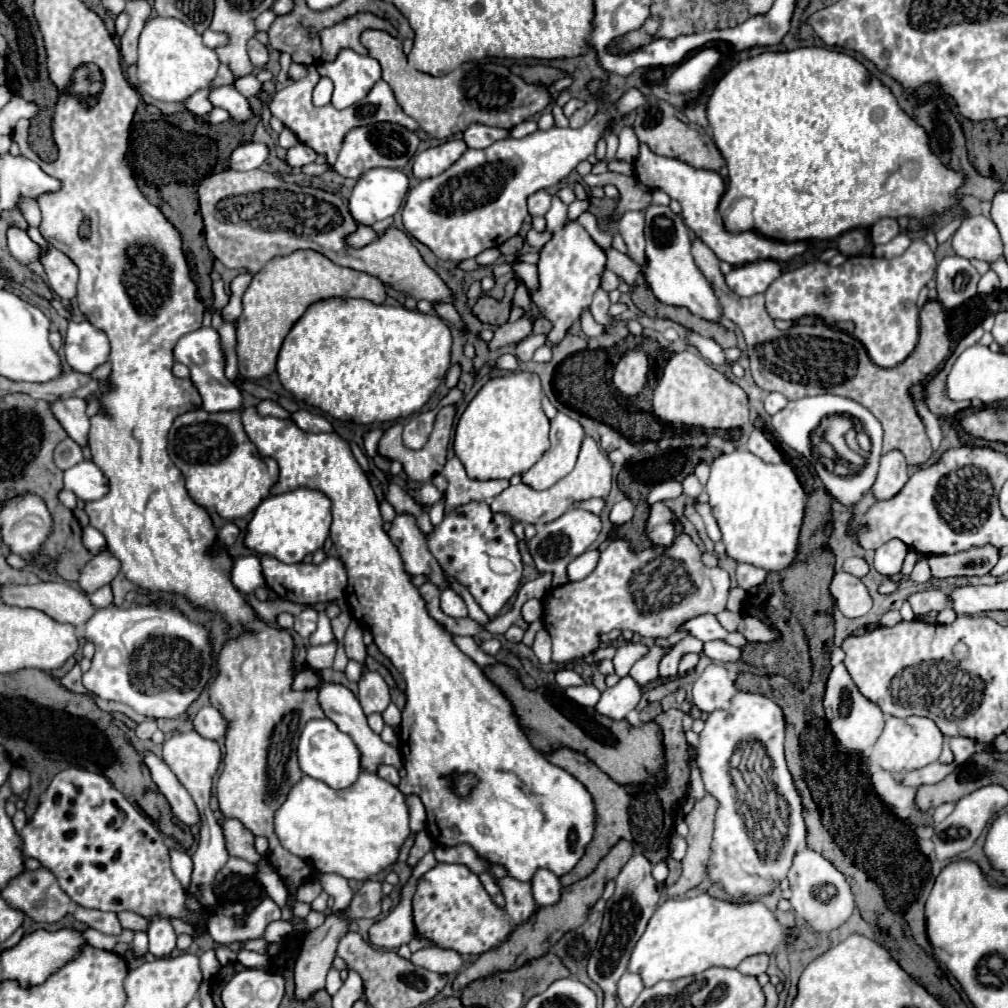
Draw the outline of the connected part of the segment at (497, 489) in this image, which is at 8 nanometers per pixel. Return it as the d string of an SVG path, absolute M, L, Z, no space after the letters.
M453 457L445 463L441 475L449 481L449 487L445 491L445 497L447 497L445 509L455 509L455 507L465 505L469 501L495 499L503 489L509 487L507 479L497 479L497 481L469 479L463 463L457 457Z

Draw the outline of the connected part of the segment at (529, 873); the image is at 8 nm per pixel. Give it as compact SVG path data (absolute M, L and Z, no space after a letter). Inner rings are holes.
M255 407L243 409L243 425L259 453L263 457L273 457L279 463L281 473L279 481L271 489L273 495L307 487L325 493L325 497L331 501L331 539L349 575L345 595L351 615L373 633L379 651L393 663L407 683L407 705L403 709L399 731L399 751L407 769L407 777L401 779L401 793L415 793L421 797L427 809L429 837L443 847L467 843L485 861L503 865L507 875L519 881L529 881L537 869L549 869L555 875L569 873L583 857L587 843L593 839L595 807L589 791L585 791L585 787L581 787L573 775L549 763L541 751L531 747L525 733L519 729L515 711L505 695L489 679L485 679L479 665L459 651L445 627L429 617L425 601L411 583L411 577L403 571L403 561L397 547L383 529L375 491L353 457L347 441L335 433L307 433L291 419L281 421L275 417L259 417ZM465 773L473 775L477 783L469 795L457 797L451 777Z

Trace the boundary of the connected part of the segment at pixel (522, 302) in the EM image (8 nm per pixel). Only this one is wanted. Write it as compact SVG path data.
M519 281L517 285L517 291L515 291L515 297L513 297L513 305L519 305L523 309L527 309L527 315L533 315L533 309L531 309L531 301L529 301L529 295L527 295L527 287Z

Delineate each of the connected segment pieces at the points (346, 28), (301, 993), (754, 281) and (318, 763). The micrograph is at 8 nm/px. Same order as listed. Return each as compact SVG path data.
M357 13L357 15L333 25L333 27L327 27L319 33L321 45L323 45L321 61L333 61L341 49L353 49L361 55L367 55L367 49L359 43L359 35L365 29L381 29L393 37L399 35L397 29L387 19L381 19L373 13Z
M329 915L321 927L313 929L307 935L295 965L297 999L305 1001L315 991L325 987L325 975L333 967L337 941L345 933L347 933L345 921L339 915Z
M757 261L733 267L731 273L725 275L725 281L737 295L751 297L755 293L763 293L779 275L781 269L775 261Z
M327 717L311 719L305 725L305 729L299 737L299 745L297 745L297 759L299 759L299 767L305 775L327 783L331 789L351 787L361 773L361 757L359 757L359 751L355 747L353 739L347 733L339 731L339 727Z

